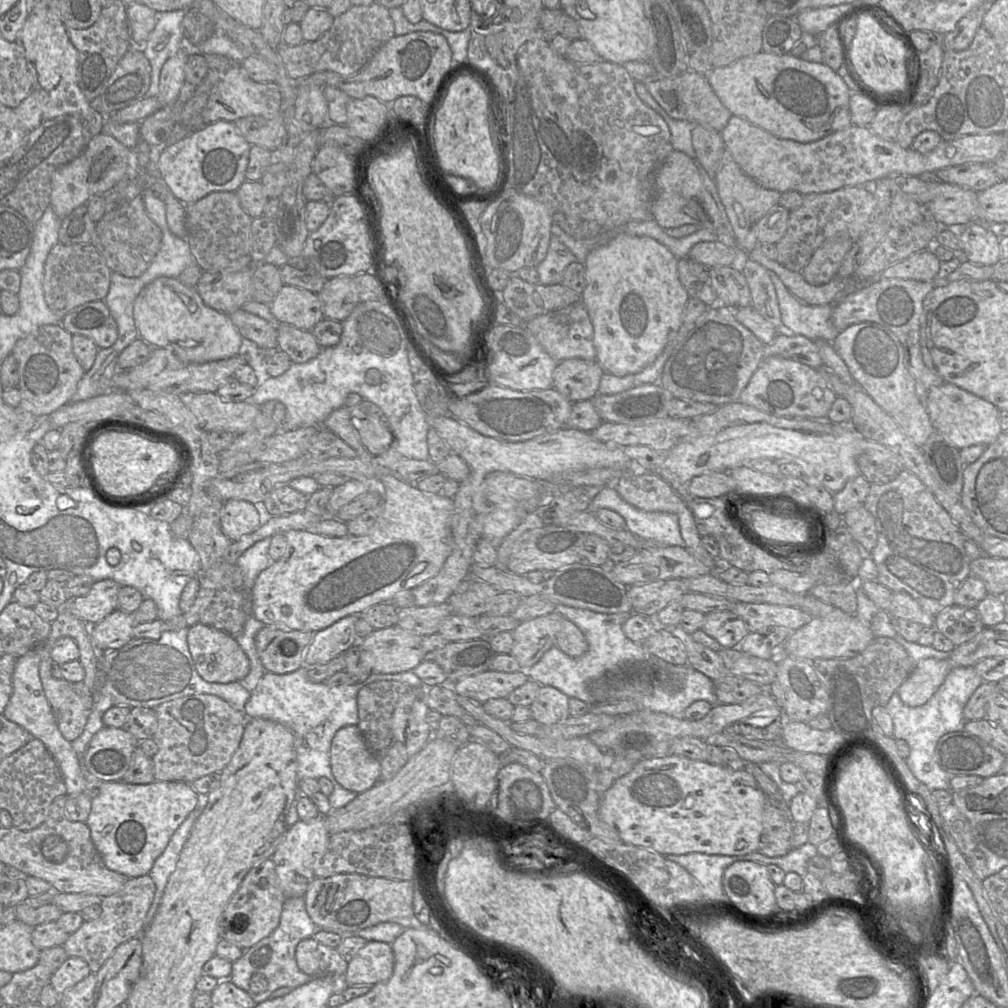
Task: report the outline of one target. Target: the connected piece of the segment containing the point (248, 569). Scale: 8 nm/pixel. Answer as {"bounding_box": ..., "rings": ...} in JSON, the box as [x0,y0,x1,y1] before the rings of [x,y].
{"bounding_box":[236,538,271,590],"rings":[[[265,538],[248,548],[238,559],[236,565],[240,568],[244,584],[251,590],[257,576],[271,564],[268,551],[271,538]]]}

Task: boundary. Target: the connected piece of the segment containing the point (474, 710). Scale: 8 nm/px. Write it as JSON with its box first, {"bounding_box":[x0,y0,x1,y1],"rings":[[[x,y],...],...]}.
{"bounding_box":[456,694,639,804],"rings":[[[457,694],[456,700],[461,707],[475,718],[478,724],[482,724],[496,732],[507,741],[511,747],[529,751],[542,761],[549,761],[552,759],[571,759],[576,762],[592,784],[592,788],[599,794],[599,804],[601,796],[612,786],[612,784],[619,778],[628,774],[639,762],[637,760],[626,759],[609,749],[600,749],[587,736],[572,739],[540,739],[532,735],[519,734],[511,728],[511,722],[500,720],[485,712],[483,704],[479,701]]]}

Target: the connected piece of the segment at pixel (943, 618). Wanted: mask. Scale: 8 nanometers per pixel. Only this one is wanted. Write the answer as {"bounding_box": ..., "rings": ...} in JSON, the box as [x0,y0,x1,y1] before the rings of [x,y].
{"bounding_box":[935,605,984,646],"rings":[[[953,605],[935,617],[935,630],[945,635],[955,646],[973,639],[984,628],[976,608]]]}

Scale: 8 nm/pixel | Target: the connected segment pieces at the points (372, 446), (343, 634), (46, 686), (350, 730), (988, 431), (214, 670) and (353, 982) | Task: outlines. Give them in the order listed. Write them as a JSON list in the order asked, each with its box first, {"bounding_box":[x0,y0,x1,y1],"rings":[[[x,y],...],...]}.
[{"bounding_box":[348,400,393,455],"rings":[[[362,400],[359,404],[348,408],[352,424],[369,453],[380,455],[392,446],[393,433],[383,411],[376,404]]]},{"bounding_box":[304,615,360,665],"rings":[[[360,615],[346,616],[314,633],[304,654],[304,665],[326,664],[355,645],[358,642],[355,623],[359,617]]]},{"bounding_box":[39,637,94,742],"rings":[[[51,637],[40,646],[39,675],[45,696],[63,737],[73,742],[84,731],[94,706],[92,691],[83,682],[56,679],[51,674]]]},{"bounding_box":[330,725,381,794],"rings":[[[357,725],[340,728],[331,744],[330,765],[338,783],[358,794],[381,778],[381,762],[367,747]]]},{"bounding_box":[926,382,1001,449],"rings":[[[944,382],[932,387],[926,398],[926,409],[935,430],[946,436],[958,449],[971,445],[990,445],[1001,434],[999,409],[991,402],[955,384]]]},{"bounding_box":[188,623,250,683],"rings":[[[197,623],[188,630],[189,651],[198,674],[209,683],[239,682],[250,671],[250,661],[234,637],[211,626]]]},{"bounding_box":[345,941,394,986],"rings":[[[367,941],[348,962],[345,979],[348,986],[375,985],[387,981],[394,969],[391,944]]]}]

